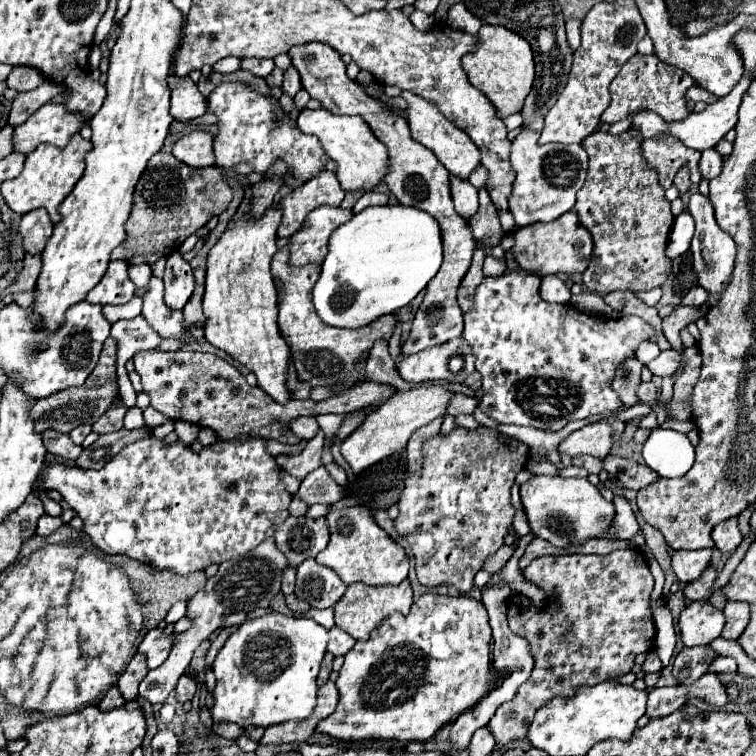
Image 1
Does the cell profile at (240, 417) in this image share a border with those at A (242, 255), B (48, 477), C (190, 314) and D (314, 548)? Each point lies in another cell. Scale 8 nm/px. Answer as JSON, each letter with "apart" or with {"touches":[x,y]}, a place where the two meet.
{"A":{"touches":[273,398]},"B":{"touches":[226,440]},"C":"apart","D":"apart"}

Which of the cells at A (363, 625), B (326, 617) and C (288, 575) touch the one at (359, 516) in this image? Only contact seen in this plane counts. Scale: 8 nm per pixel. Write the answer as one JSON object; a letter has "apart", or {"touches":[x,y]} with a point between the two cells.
{"A":{"touches":[377,585]},"B":"apart","C":"apart"}

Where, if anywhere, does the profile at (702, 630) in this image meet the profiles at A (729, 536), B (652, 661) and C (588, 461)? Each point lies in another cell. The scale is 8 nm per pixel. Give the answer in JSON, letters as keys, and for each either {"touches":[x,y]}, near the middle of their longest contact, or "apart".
{"A":"apart","B":"apart","C":"apart"}

